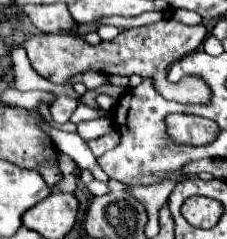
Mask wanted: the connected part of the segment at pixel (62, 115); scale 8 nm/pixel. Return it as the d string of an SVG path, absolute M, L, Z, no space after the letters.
M58 97L56 103L50 107L50 115L56 123L66 123L66 121L70 121L70 115L74 113L76 105L78 103L70 97Z

